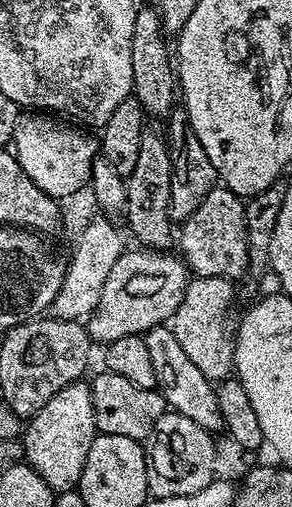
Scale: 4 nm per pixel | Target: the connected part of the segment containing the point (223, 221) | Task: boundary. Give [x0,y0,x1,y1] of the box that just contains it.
[176,184,250,280]

